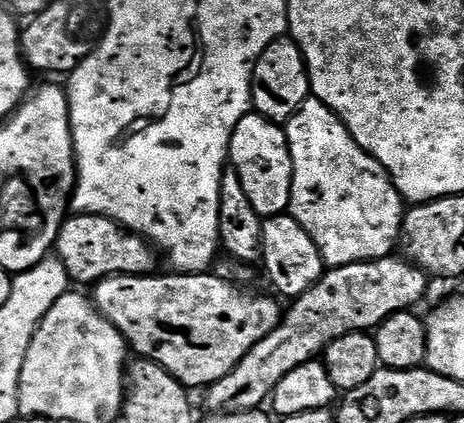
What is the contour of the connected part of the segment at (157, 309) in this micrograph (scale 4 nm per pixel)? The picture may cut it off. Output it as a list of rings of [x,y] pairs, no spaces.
[[[210,271],[174,272],[169,275],[173,277],[105,277],[92,286],[91,300],[121,332],[126,346],[132,352],[134,349],[138,358],[153,361],[180,385],[196,391],[230,373],[259,339],[275,331],[283,316],[282,302],[276,296],[248,293],[215,274]]]

